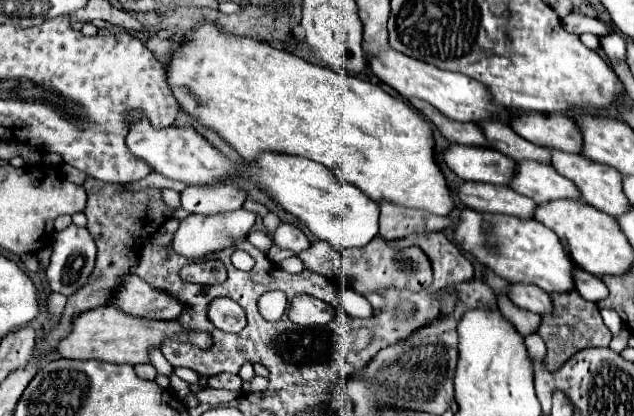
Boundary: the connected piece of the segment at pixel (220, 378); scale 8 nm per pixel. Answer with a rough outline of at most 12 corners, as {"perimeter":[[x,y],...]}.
{"perimeter":[[219,373],[209,377],[207,387],[231,389],[243,394],[238,375]]}

